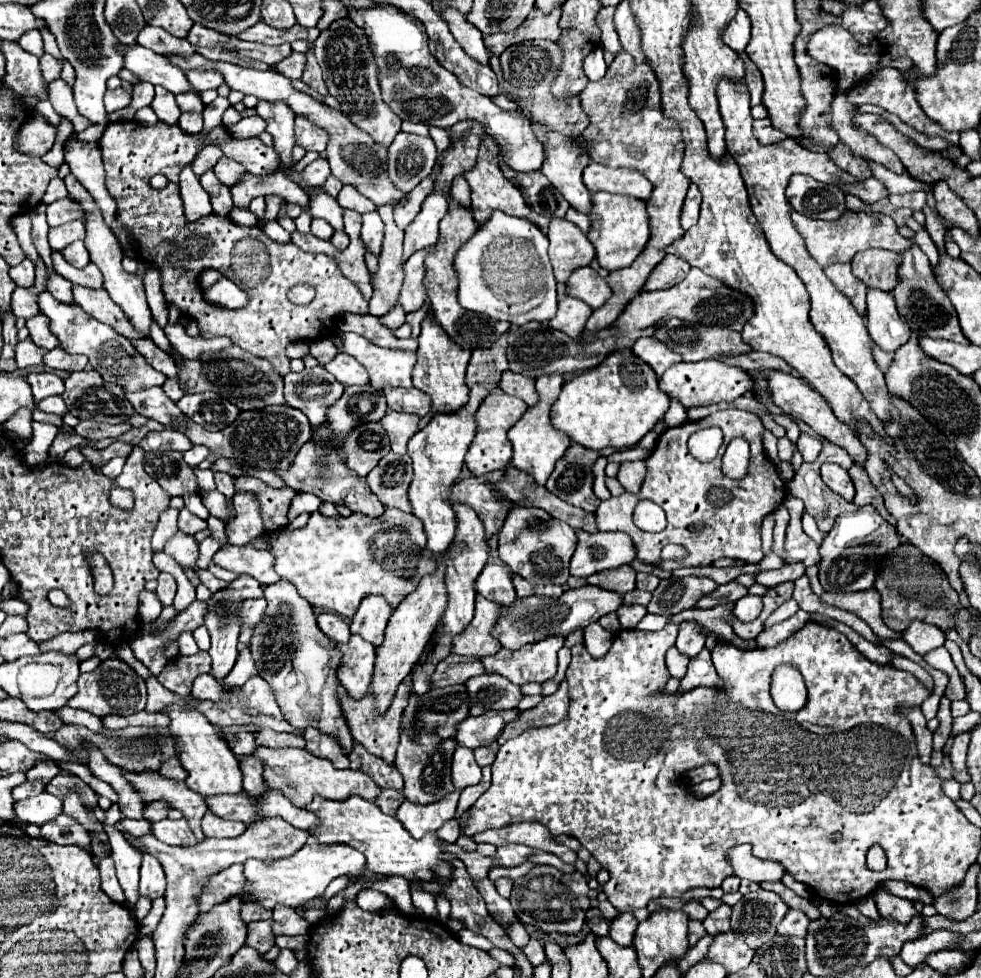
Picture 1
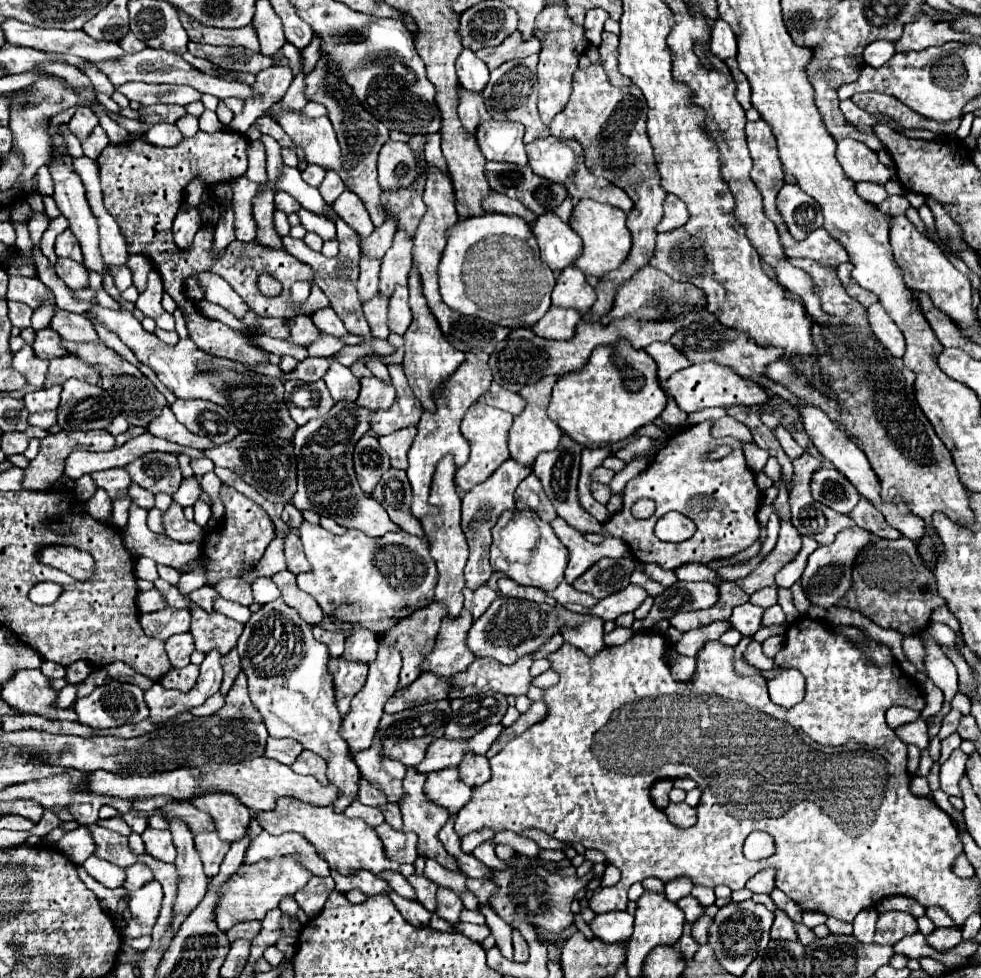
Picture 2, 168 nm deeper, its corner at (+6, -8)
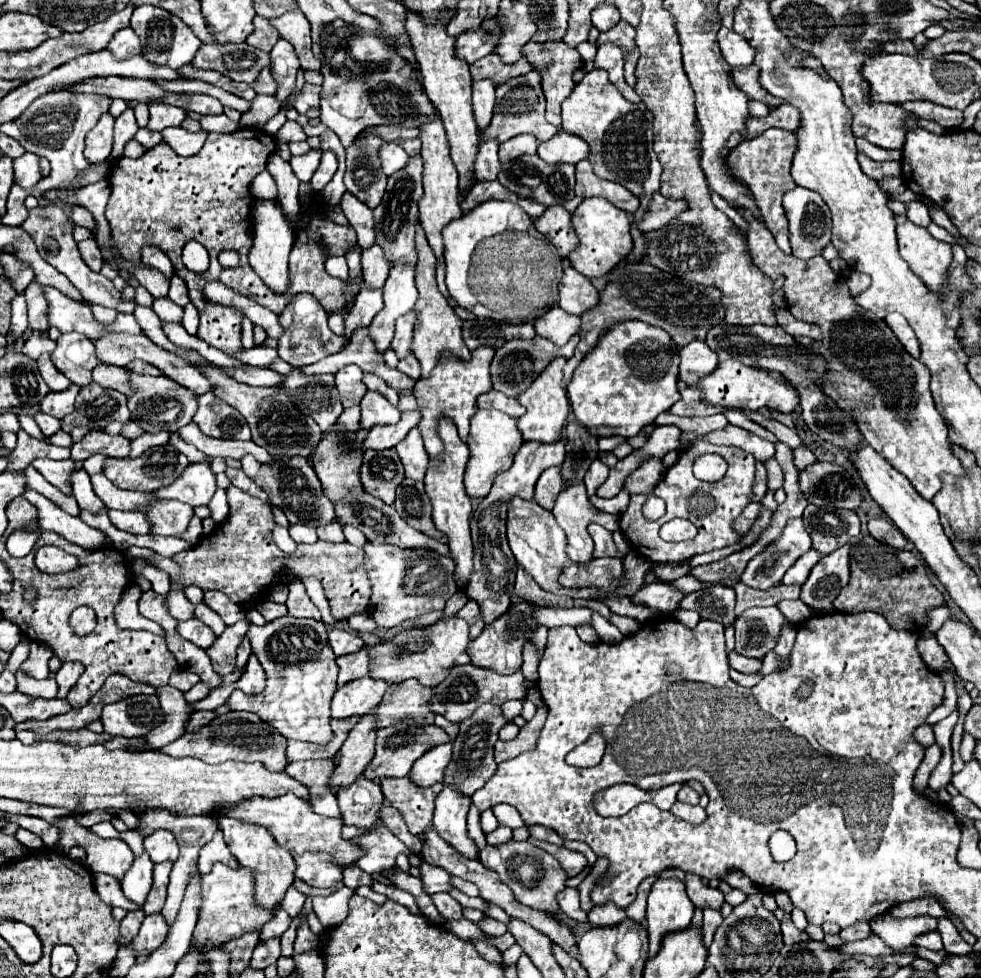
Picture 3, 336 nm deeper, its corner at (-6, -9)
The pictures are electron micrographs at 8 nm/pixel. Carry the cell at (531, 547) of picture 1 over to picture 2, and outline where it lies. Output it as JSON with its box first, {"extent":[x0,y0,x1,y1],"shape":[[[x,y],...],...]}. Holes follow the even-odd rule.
{"extent":[490,510,568,592],"shape":[[[506,510],[492,530],[494,542],[490,548],[490,564],[496,572],[524,586],[536,586],[544,592],[554,590],[564,580],[568,550],[560,544],[550,524],[540,520],[530,510]]]}

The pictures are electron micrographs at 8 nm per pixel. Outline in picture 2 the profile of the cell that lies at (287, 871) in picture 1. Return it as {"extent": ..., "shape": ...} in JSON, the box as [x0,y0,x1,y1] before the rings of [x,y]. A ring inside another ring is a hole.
{"extent":[214,856,312,932],"shape":[[[292,856],[284,858],[274,858],[274,860],[262,860],[256,864],[242,864],[224,886],[220,886],[222,900],[218,902],[214,910],[216,926],[226,932],[238,922],[248,922],[248,920],[262,920],[264,914],[272,908],[278,906],[278,902],[284,896],[292,896],[298,888],[306,886],[306,882],[312,878],[312,874],[296,862]]]}

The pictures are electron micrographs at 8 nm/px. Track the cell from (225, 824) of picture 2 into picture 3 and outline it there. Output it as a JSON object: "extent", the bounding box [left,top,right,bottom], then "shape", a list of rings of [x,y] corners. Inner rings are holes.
{"extent":[218,815,294,907],"shape":[[[220,815],[218,825],[224,833],[224,841],[230,847],[232,855],[238,859],[238,863],[242,867],[250,867],[256,871],[256,899],[262,903],[262,907],[278,907],[288,885],[292,885],[294,881],[294,859],[292,855],[280,847],[276,843],[276,839],[270,835],[270,831],[266,831],[266,827],[262,825],[254,825],[254,823],[242,823],[238,819],[230,819],[226,815]]]}

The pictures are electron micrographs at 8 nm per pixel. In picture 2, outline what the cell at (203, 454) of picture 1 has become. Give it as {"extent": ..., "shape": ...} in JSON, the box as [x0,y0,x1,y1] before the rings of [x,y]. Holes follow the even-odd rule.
{"extent":[192,458,214,476],"shape":[[[200,458],[200,460],[192,460],[192,470],[196,476],[204,476],[206,472],[214,470],[214,464],[210,458]]]}

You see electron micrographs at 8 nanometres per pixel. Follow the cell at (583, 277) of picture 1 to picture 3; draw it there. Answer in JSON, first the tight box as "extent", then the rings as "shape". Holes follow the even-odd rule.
{"extent":[558,267,600,315],"shape":[[[566,267],[560,281],[560,301],[558,305],[572,315],[582,315],[596,307],[600,301],[598,289],[588,277],[578,273],[574,267]]]}

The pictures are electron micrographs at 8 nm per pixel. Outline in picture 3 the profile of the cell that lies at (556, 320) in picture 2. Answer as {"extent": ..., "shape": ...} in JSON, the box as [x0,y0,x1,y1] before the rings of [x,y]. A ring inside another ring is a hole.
{"extent":[534,307,580,345],"shape":[[[554,307],[552,311],[548,311],[548,315],[536,319],[534,327],[536,327],[536,333],[544,335],[548,341],[556,345],[564,345],[572,335],[580,333],[580,317],[570,315],[560,307]]]}

